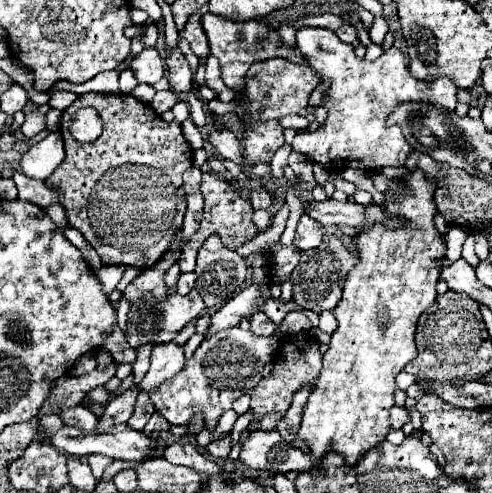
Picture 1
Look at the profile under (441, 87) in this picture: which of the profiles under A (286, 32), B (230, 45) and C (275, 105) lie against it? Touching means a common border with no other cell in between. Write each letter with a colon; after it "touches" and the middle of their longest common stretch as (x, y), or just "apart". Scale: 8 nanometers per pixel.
A: touches (296, 38)
B: touches (301, 54)
C: touches (313, 70)

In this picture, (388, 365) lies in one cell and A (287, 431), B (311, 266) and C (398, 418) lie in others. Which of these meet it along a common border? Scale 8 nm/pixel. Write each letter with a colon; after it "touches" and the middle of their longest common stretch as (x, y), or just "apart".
A: touches (301, 421)
B: touches (345, 280)
C: touches (389, 417)

